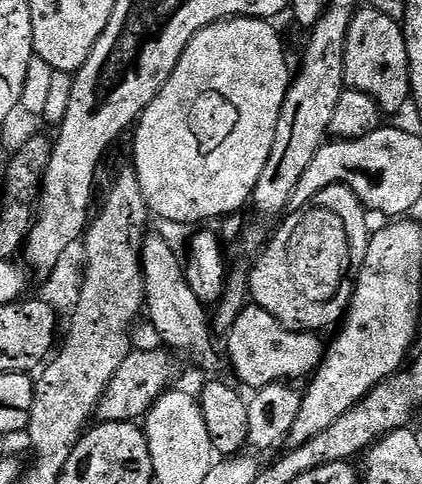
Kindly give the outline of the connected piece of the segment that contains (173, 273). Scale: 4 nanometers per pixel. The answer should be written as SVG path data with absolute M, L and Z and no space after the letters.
M149 235L142 249L144 266L144 299L146 301L146 316L152 322L165 349L173 353L181 352L189 356L201 369L212 368L216 364L216 348L212 345L210 316L206 306L194 298L194 290L184 277L184 264L176 257L176 252L160 236Z

